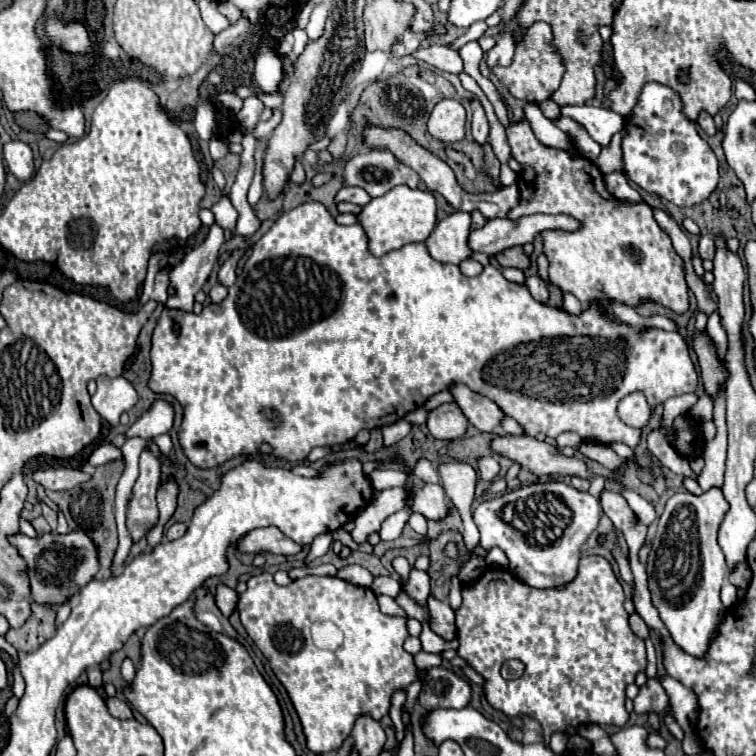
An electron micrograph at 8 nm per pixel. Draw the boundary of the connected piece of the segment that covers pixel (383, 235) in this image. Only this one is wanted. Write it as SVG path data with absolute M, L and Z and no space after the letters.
M396 186L388 194L372 198L372 202L362 208L358 220L368 234L370 252L374 256L382 256L410 242L424 242L432 234L436 226L436 196L430 190L412 190L408 186Z

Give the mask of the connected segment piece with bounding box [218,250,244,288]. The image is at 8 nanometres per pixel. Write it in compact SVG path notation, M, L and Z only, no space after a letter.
M236 250L230 254L230 258L222 264L220 272L218 272L218 282L226 288L230 288L236 280L236 264L238 264L238 258L244 254L244 250Z

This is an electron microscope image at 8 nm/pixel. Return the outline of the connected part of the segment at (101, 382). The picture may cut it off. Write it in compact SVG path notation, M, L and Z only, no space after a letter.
M100 376L96 384L98 384L98 390L92 396L92 404L98 410L98 414L110 426L116 428L120 424L120 414L128 412L138 402L138 394L124 376L118 376L118 378Z

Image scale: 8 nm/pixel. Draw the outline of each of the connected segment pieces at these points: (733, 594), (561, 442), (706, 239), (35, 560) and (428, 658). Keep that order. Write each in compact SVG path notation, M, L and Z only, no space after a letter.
M729 582L724 583L721 588L720 597L726 608L732 607L738 600L737 588Z
M564 432L564 434L560 434L560 436L556 438L556 442L558 442L558 448L564 448L564 446L578 446L578 444L582 442L582 438L580 438L578 434L574 434L574 432Z
M702 236L698 250L700 250L700 258L712 260L714 258L714 252L716 252L716 244L714 244L714 240L710 236Z
M56 532L28 538L24 534L12 536L12 546L18 548L18 552L28 560L30 566L30 584L32 584L32 598L38 604L60 604L68 598L76 596L84 584L88 584L94 574L100 568L98 562L98 550L92 542L92 538L86 532L68 532L66 536L60 536Z
M418 652L418 654L414 656L414 660L416 660L418 670L422 670L422 668L432 668L434 664L442 664L442 656L440 656L440 654L428 654L428 652Z

